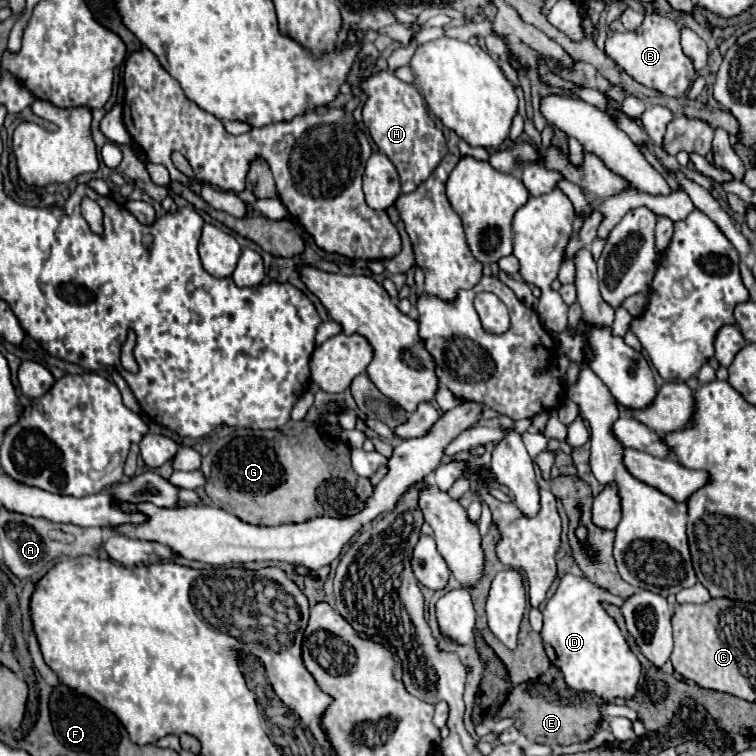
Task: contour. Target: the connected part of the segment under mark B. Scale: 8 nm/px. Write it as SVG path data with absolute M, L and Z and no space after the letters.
M660 14L644 16L642 24L634 32L608 34L606 44L604 44L604 52L622 70L626 70L626 74L632 76L636 82L644 84L646 88L658 90L666 96L676 96L676 98L686 96L692 80L696 78L696 70L692 66L692 60L682 52L682 46L680 46L678 24L666 16L660 16Z

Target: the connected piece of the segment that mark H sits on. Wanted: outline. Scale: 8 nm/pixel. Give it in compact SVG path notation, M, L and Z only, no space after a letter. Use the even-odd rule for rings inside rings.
M378 72L372 78L364 80L362 88L368 94L362 116L372 134L372 140L380 152L384 152L396 166L402 182L402 192L414 192L448 154L444 134L428 116L424 98L414 84L406 84L390 72Z

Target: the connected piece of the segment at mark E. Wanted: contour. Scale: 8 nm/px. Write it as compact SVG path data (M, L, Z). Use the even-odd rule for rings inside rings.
M552 666L544 676L540 676L540 680L514 686L512 692L508 694L498 718L516 716L522 722L522 726L520 726L522 734L532 742L550 744L550 746L554 746L554 744L568 746L568 744L576 744L576 742L586 742L596 734L596 730L602 722L600 704L604 704L604 700L598 698L596 694L572 690L564 682L564 676L560 674L560 670L556 670L556 666Z

